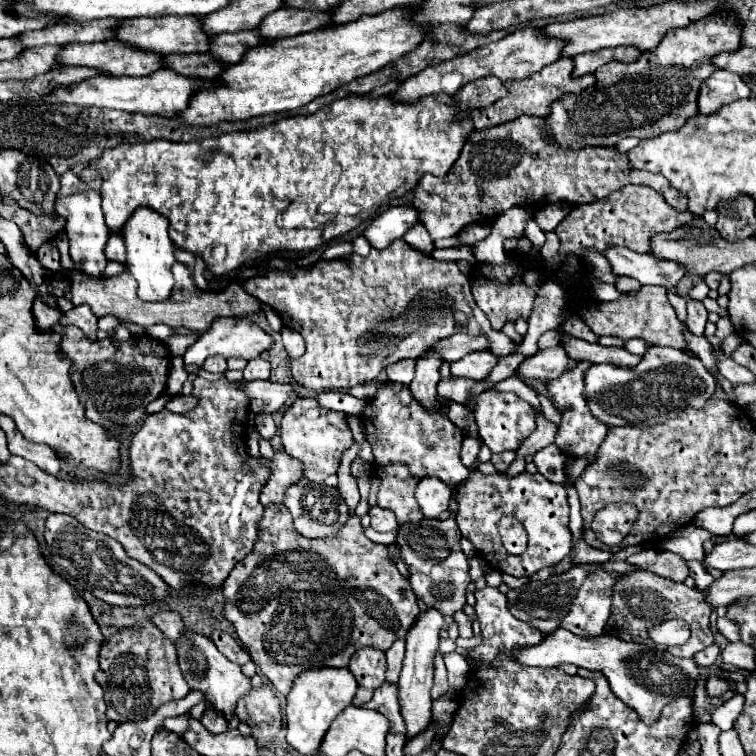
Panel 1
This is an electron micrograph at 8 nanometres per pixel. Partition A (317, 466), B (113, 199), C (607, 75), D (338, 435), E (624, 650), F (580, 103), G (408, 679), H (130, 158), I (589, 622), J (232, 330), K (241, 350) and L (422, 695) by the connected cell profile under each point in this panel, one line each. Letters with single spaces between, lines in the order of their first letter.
A D
B H
C F
E
G L
I
J K

